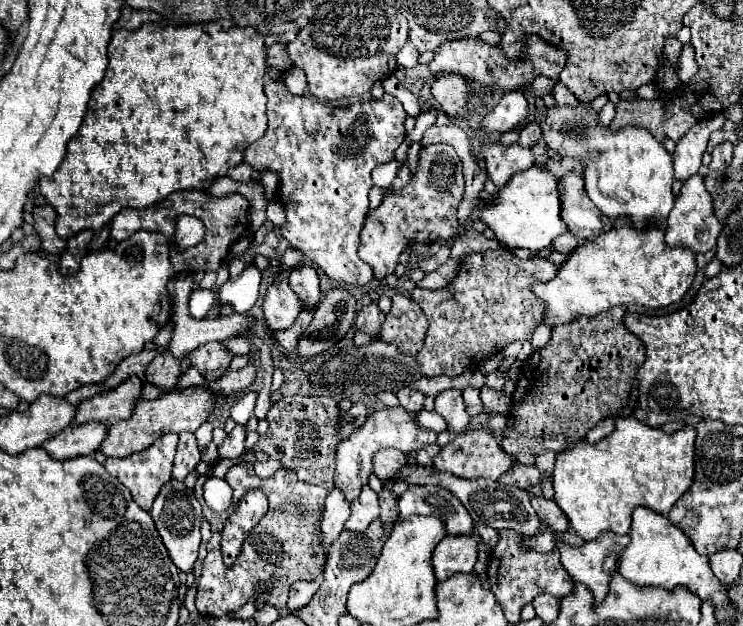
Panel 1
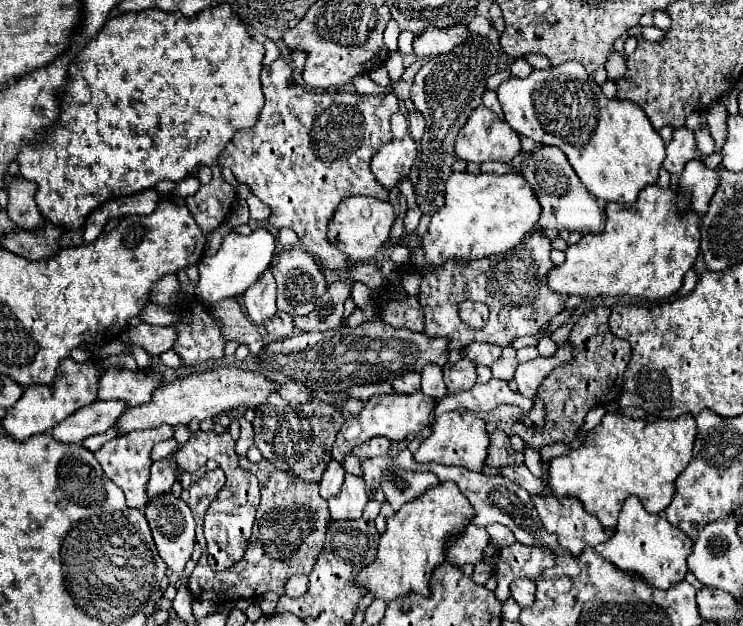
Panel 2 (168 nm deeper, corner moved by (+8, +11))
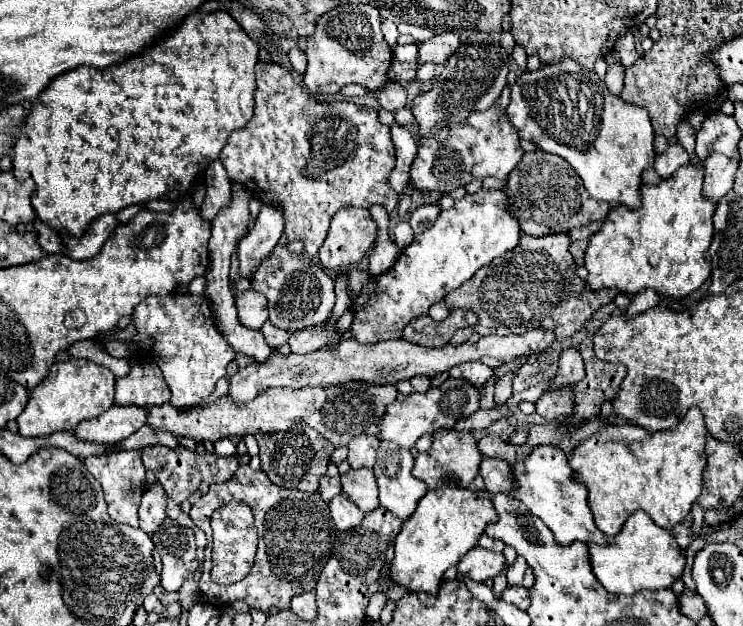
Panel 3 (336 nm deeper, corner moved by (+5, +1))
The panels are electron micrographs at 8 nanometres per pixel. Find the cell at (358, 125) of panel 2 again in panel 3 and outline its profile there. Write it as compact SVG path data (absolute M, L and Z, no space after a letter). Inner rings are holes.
M259 62L255 66L255 74L257 74L257 90L255 90L255 116L251 118L251 122L241 128L241 130L235 130L231 132L219 160L223 162L227 174L229 174L229 180L235 182L235 184L243 184L253 198L257 198L259 202L263 204L269 204L269 206L277 206L281 212L283 212L283 218L285 218L285 230L283 234L287 236L287 240L299 240L305 244L305 254L309 254L309 258L317 258L317 252L327 236L327 230L329 230L329 222L333 218L333 214L343 208L343 206L359 206L359 208L369 208L373 204L381 204L389 214L397 208L397 194L389 188L387 184L387 174L389 170L393 168L393 162L395 162L395 146L391 142L391 128L381 124L379 120L379 114L375 108L367 108L367 106L359 106L355 102L347 102L347 100L341 100L341 102L329 102L329 104L323 104L323 102L317 102L309 92L303 92L303 88L293 80L291 72L285 68L285 66L279 66L277 62L271 62L271 64L263 64Z

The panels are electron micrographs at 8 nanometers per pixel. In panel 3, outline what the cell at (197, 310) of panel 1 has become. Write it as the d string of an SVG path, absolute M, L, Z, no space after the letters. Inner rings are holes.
M263 206L255 226L239 242L239 266L243 278L253 278L255 270L261 266L263 258L271 256L271 250L277 246L283 234L283 214L273 206Z

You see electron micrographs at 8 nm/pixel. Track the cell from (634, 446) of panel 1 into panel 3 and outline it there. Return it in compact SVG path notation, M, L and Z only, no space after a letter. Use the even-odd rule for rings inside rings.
M691 408L687 410L685 418L671 430L649 432L635 424L607 426L605 430L593 434L589 442L581 442L571 454L569 466L573 468L575 482L585 482L589 490L589 508L593 512L597 528L605 536L615 538L621 526L625 524L625 520L635 510L645 510L651 516L651 520L665 530L671 530L675 524L683 522L695 498L701 492L701 476L705 470L705 458L707 458L703 448L705 438L707 438L707 428L703 424L703 414L699 408Z

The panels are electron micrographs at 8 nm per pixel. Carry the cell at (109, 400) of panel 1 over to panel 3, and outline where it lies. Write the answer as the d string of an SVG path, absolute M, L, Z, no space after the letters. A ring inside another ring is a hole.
M135 362L131 372L115 382L115 404L151 408L169 402L171 390L155 362Z

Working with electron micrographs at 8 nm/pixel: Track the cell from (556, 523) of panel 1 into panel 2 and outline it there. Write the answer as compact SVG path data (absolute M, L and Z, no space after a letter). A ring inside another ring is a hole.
M518 464L518 466L508 466L508 468L500 468L498 470L502 476L514 480L518 486L522 486L526 492L530 494L536 494L536 492L544 492L544 484L540 478L534 478L532 472L524 466L524 464Z

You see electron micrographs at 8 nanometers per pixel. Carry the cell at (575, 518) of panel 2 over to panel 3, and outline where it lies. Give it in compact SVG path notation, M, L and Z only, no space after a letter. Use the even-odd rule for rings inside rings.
M535 446L523 462L513 466L513 474L519 484L519 488L513 492L513 498L521 500L537 518L543 520L559 544L567 546L575 540L585 544L605 544L605 536L595 526L593 514L587 506L587 488L571 480L573 470L569 466L569 458L559 446Z

